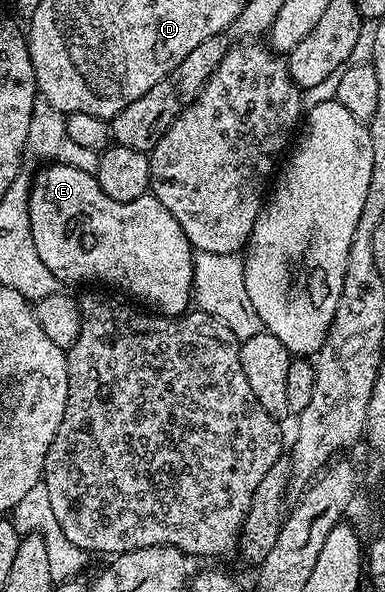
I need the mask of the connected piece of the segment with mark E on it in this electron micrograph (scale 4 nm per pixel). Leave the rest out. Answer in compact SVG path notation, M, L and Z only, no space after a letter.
M49 163L41 166L41 168L41 171L36 175L36 180L32 183L32 187L30 183L30 190L27 192L28 204L30 205L30 233L34 237L34 249L38 249L38 257L42 257L42 265L46 265L46 269L50 269L50 273L54 273L54 277L61 285L68 285L68 283L92 283L88 285L100 285L96 283L105 283L108 287L117 287L118 290L125 291L128 295L133 295L133 297L128 296L133 300L145 299L146 302L153 303L156 306L153 308L165 317L179 317L189 310L190 304L194 299L194 248L188 244L186 233L182 233L182 225L178 225L178 221L174 221L174 217L170 217L170 213L166 209L166 205L162 205L162 201L158 201L155 195L151 193L138 197L129 203L114 201L114 197L106 197L106 193L102 193L102 189L98 185L93 172L74 169L65 163Z

